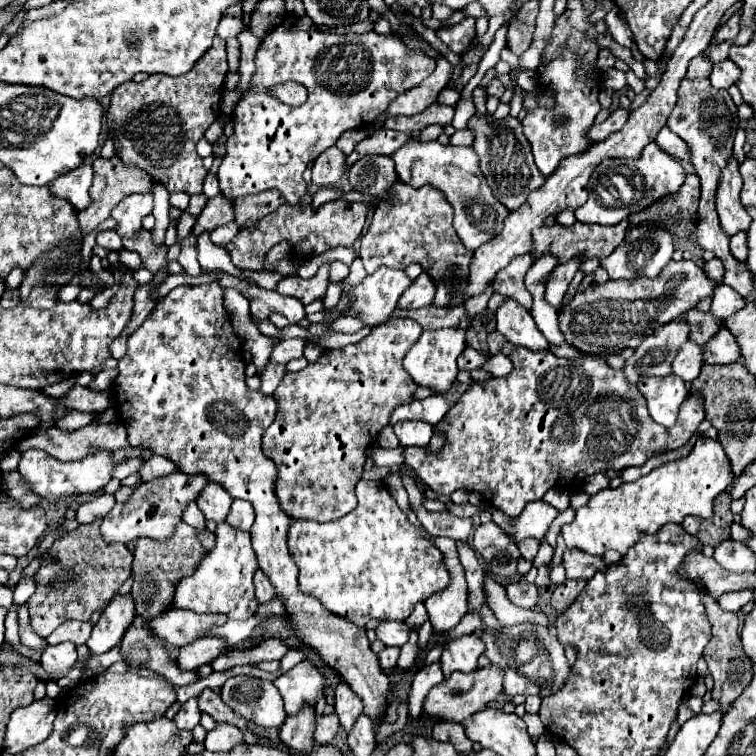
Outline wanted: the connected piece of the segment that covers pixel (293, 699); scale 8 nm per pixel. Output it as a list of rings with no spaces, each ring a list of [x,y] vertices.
[[[305,659],[279,675],[273,683],[277,683],[277,689],[283,695],[287,713],[297,715],[305,705],[317,707],[317,703],[325,699],[325,681],[321,669]]]

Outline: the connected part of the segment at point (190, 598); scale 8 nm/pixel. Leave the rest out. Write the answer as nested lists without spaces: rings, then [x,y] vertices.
[[[217,523],[215,545],[203,555],[195,571],[183,577],[173,591],[173,605],[179,609],[189,609],[197,615],[225,615],[227,619],[245,621],[251,619],[259,607],[255,597],[253,573],[257,569],[257,557],[251,547],[249,531],[241,531],[233,525]]]

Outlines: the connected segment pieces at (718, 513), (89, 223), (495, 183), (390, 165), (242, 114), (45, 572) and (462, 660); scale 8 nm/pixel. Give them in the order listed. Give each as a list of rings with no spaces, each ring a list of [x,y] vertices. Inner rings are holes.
[[[721,493],[713,503],[711,519],[686,516],[682,523],[683,528],[705,545],[711,545],[711,547],[719,545],[719,541],[729,539],[729,527],[733,523],[733,513],[729,509],[729,503],[731,499],[727,497],[727,493]]]
[[[113,155],[111,159],[95,157],[91,165],[93,165],[93,171],[95,171],[93,185],[91,185],[91,191],[89,191],[93,203],[91,203],[87,209],[77,211],[77,221],[79,221],[81,237],[93,233],[93,231],[99,227],[99,223],[103,223],[103,221],[109,217],[111,209],[113,209],[127,193],[133,193],[133,191],[137,191],[137,193],[149,193],[149,191],[151,191],[151,185],[153,185],[153,181],[151,181],[151,177],[145,173],[145,169],[135,167],[135,165],[125,165],[125,161],[123,161],[119,155]]]
[[[485,111],[483,115],[473,113],[473,117],[467,121],[467,129],[475,135],[473,149],[479,155],[479,167],[483,169],[487,185],[509,211],[519,209],[519,205],[523,205],[527,199],[527,193],[531,193],[531,189],[539,189],[539,185],[545,181],[533,161],[531,145],[523,135],[521,121],[511,115],[495,121],[493,113]]]
[[[367,155],[349,167],[349,183],[353,189],[387,199],[395,179],[395,163],[389,155]]]
[[[285,17],[261,41],[261,47],[255,55],[255,73],[251,77],[251,87],[245,91],[231,115],[235,133],[227,139],[227,155],[217,173],[221,195],[233,203],[235,199],[245,195],[257,195],[269,189],[277,189],[287,205],[299,205],[301,197],[307,193],[307,185],[303,181],[303,171],[307,169],[307,163],[317,159],[327,147],[333,147],[343,131],[367,127],[377,119],[377,115],[385,115],[389,105],[401,93],[417,87],[433,73],[435,67],[436,63],[431,57],[427,57],[419,49],[407,47],[405,41],[399,39],[399,35],[379,35],[375,31],[327,35],[317,31],[309,17]],[[285,81],[295,81],[309,89],[309,99],[301,107],[293,109],[291,105],[285,105],[269,95],[273,87]]]
[[[99,521],[80,524],[75,531],[67,533],[63,539],[55,541],[53,547],[43,553],[41,567],[35,573],[37,589],[27,601],[31,629],[47,639],[47,635],[69,619],[89,621],[91,615],[101,609],[115,591],[121,589],[131,573],[133,555],[123,543],[105,543],[99,537]]]
[[[443,633],[443,655],[441,655],[441,669],[443,675],[449,677],[453,671],[475,671],[477,669],[477,659],[483,653],[483,641],[475,635],[463,635],[459,639],[453,639]]]

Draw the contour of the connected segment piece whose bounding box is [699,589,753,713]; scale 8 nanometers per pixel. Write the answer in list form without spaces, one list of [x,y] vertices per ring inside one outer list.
[[[699,589],[699,595],[701,595],[701,603],[705,605],[705,615],[713,627],[713,637],[711,641],[707,643],[705,647],[705,661],[709,665],[709,673],[711,677],[715,679],[715,687],[711,691],[713,699],[719,699],[721,701],[721,713],[727,713],[727,705],[739,697],[739,693],[749,685],[749,681],[753,679],[753,673],[751,673],[751,659],[747,659],[745,651],[743,651],[743,645],[741,645],[741,637],[737,633],[739,629],[739,621],[737,621],[737,613],[727,613],[719,607],[719,603],[705,591],[705,589]]]

